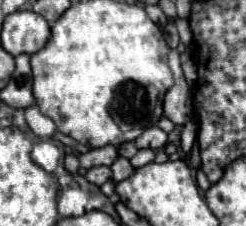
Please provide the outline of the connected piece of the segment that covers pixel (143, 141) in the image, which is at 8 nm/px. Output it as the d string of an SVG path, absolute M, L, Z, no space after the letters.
M148 127L134 143L138 149L146 147L146 149L162 149L168 141L168 135L160 129L160 127Z

